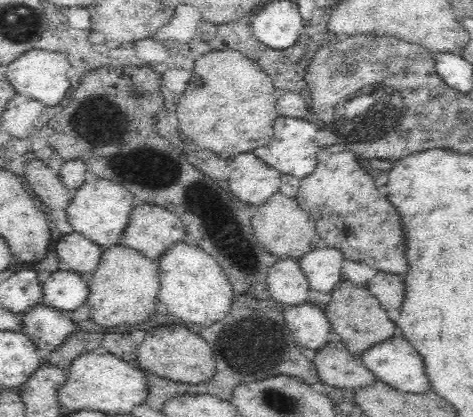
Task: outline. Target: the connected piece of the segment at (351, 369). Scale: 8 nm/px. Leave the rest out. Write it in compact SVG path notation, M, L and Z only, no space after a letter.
M329 342L323 351L316 353L314 363L320 381L346 396L377 381L363 360L349 352L342 342Z

